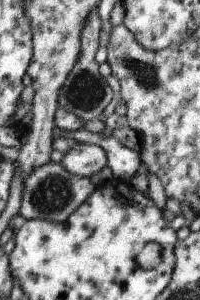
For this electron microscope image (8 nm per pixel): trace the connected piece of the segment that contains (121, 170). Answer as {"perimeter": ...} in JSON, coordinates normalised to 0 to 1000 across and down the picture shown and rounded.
{"perimeter":[[[420,427],[400,433],[310,433],[310,453],[260,457],[270,463],[355,463],[380,477],[440,477],[490,483],[525,507],[535,553],[550,560],[565,600],[640,610],[690,560],[695,513],[610,487],[560,450],[525,453],[500,443],[455,443]]]}

